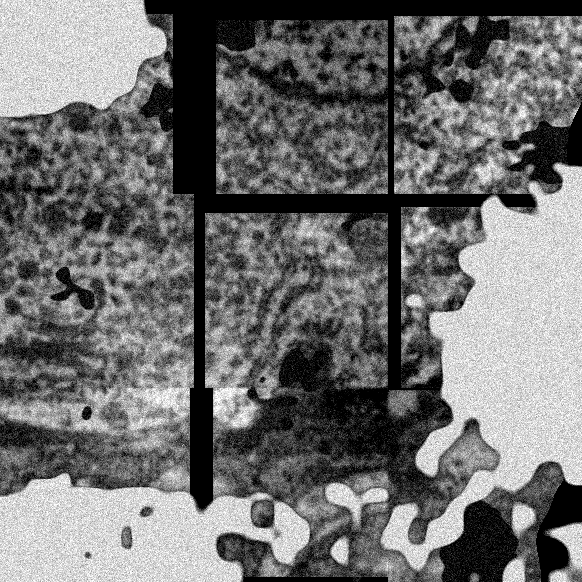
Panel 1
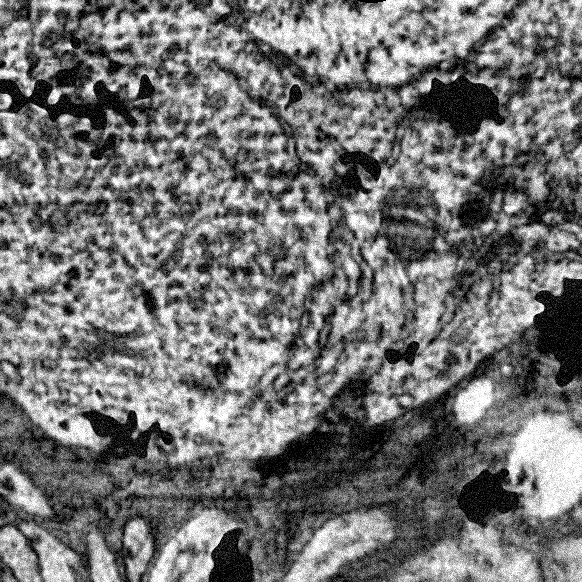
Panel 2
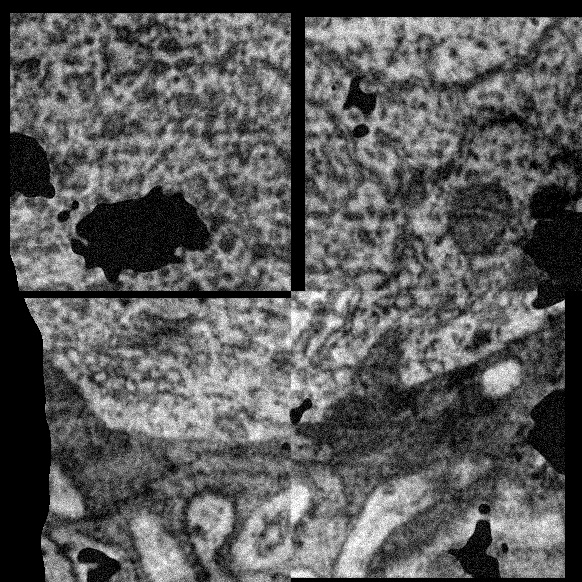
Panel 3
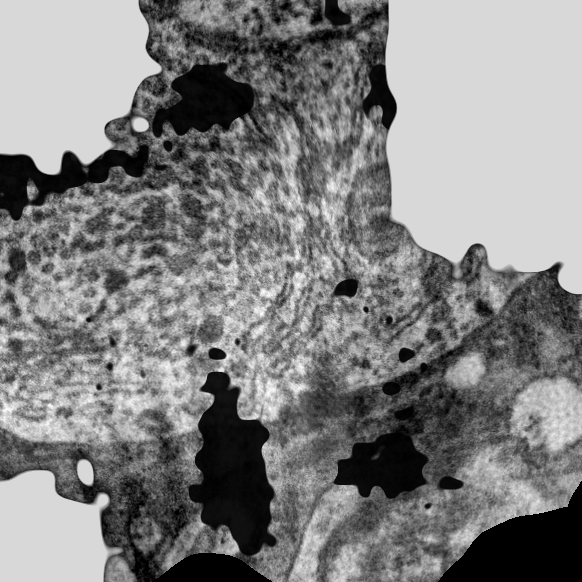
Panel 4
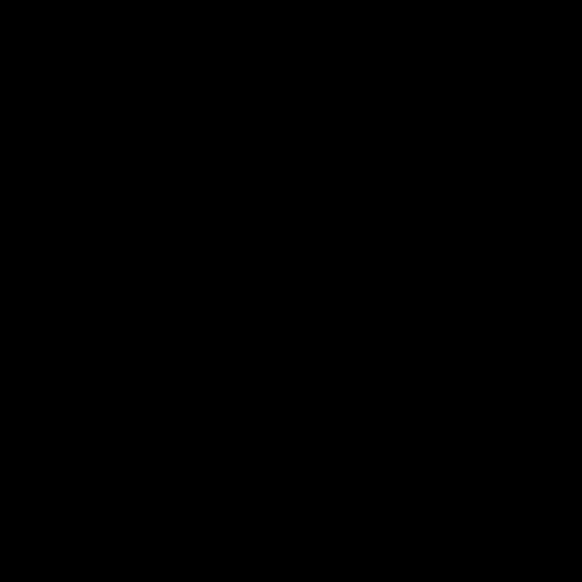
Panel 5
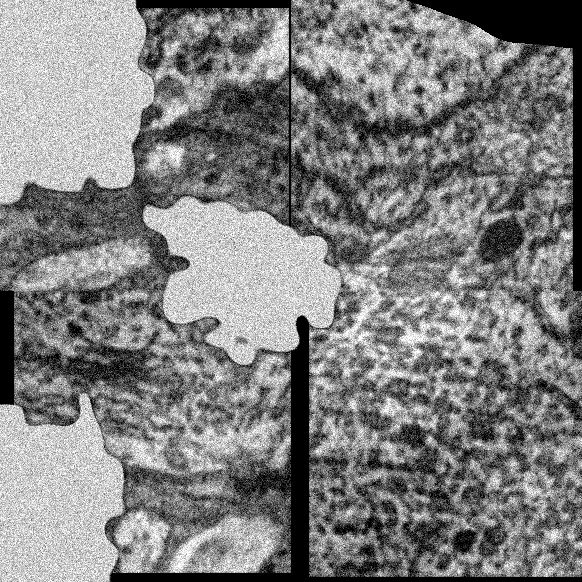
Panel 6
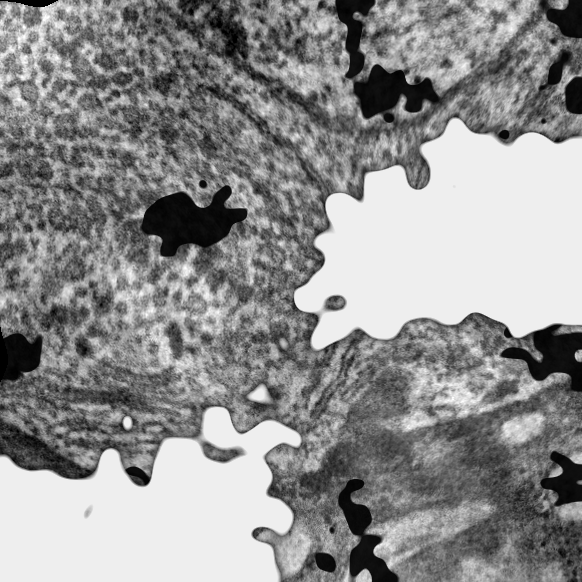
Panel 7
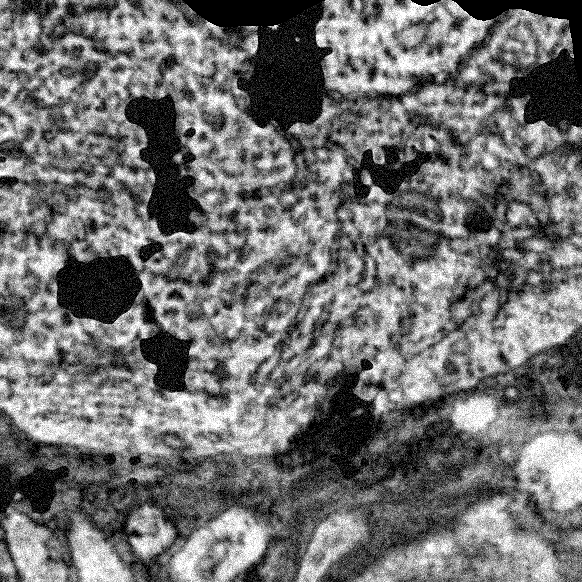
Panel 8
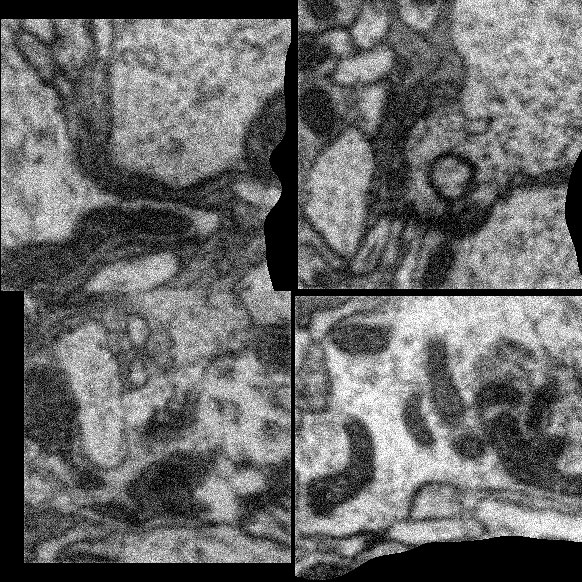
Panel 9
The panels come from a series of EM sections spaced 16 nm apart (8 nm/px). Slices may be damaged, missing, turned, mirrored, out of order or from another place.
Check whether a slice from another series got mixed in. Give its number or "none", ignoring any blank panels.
9

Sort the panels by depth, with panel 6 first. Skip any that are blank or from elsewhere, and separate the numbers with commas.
6, 1, 7, 3, 2, 8, 4

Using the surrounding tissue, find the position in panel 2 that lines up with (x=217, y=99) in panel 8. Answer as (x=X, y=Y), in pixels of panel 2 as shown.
(x=220, y=81)

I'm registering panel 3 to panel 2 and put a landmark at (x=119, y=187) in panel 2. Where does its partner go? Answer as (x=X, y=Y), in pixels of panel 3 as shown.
(x=172, y=181)

